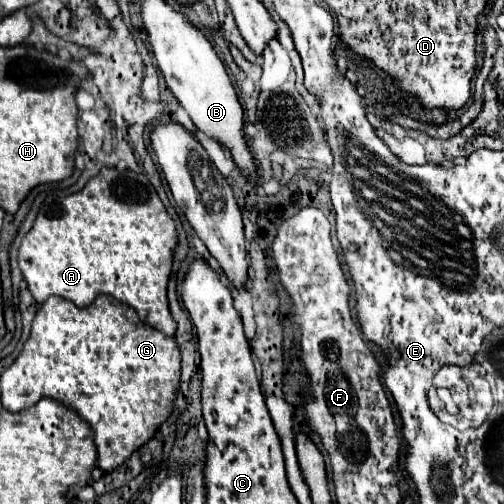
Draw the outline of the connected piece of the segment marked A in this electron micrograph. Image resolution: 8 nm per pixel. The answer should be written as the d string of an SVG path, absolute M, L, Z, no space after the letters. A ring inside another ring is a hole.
M103 168L101 174L91 178L81 192L57 198L41 208L33 228L21 242L19 268L29 284L33 298L39 304L49 296L61 296L83 308L93 304L99 294L109 294L135 308L145 324L157 328L167 336L173 336L177 324L169 312L167 284L171 276L175 246L175 222L167 214L147 176L133 170L117 172L115 168Z

